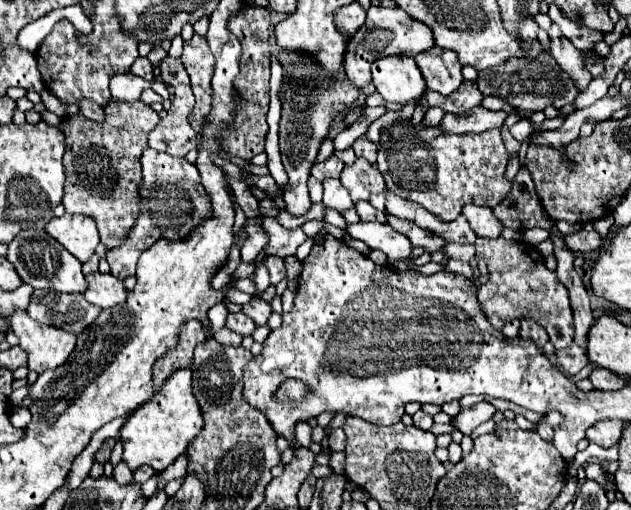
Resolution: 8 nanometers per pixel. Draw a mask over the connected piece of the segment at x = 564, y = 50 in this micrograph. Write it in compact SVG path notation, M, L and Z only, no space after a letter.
M555 23L551 25L551 29L547 33L549 33L549 41L551 41L551 55L555 57L559 67L583 91L591 81L591 73L585 67L585 55L573 47L573 43L561 33L561 29Z

